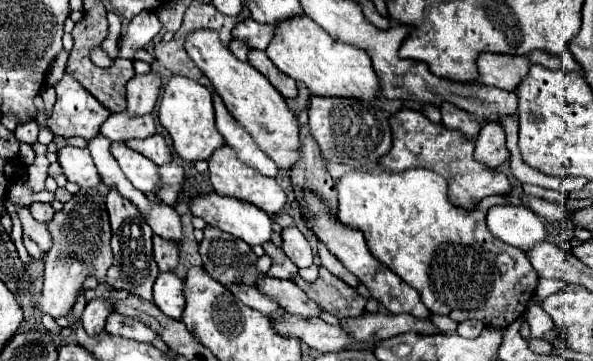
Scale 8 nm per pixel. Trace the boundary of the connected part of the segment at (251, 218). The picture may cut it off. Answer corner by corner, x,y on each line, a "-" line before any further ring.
206,193
206,195
196,195
190,199
190,211
196,215
196,217
202,217
208,225
212,227
218,227
242,241
246,241
248,245
264,245
266,241
270,241
270,235
272,235
272,219
252,207
250,203
244,203
244,201
238,201
230,195
218,195
218,193

